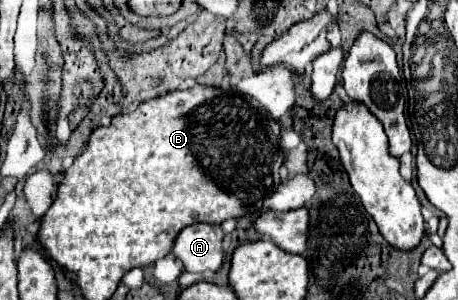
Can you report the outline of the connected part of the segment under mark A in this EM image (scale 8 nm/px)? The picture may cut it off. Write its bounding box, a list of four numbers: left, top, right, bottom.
[173,223,225,273]

